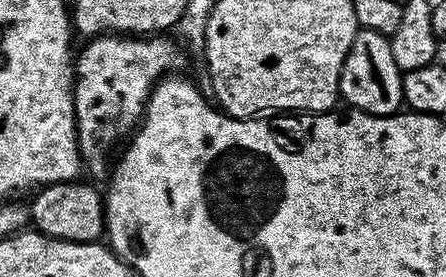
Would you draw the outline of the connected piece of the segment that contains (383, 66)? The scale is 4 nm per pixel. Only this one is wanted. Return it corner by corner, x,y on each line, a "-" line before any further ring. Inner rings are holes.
359,29
352,39
352,47
344,59
344,67
340,71
338,92
343,102
347,101
351,110
370,113
373,117
390,117
403,108
402,70
396,67
396,59
392,59
390,38
376,31

